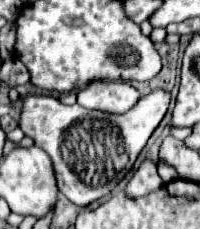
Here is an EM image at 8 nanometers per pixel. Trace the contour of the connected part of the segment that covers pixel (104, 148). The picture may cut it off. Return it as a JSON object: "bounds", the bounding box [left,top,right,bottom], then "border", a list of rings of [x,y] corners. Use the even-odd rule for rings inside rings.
{"bounds":[19,90,169,206],"border":[[[155,90],[147,96],[141,96],[141,100],[125,114],[105,114],[81,108],[79,104],[67,106],[53,96],[25,96],[19,126],[27,136],[35,140],[35,146],[43,148],[49,154],[59,190],[71,202],[87,206],[93,200],[107,196],[113,186],[127,174],[127,170],[133,168],[139,152],[145,148],[149,136],[163,120],[169,102],[169,92]],[[67,140],[69,160],[67,156],[63,156],[63,146],[67,144]]]}

